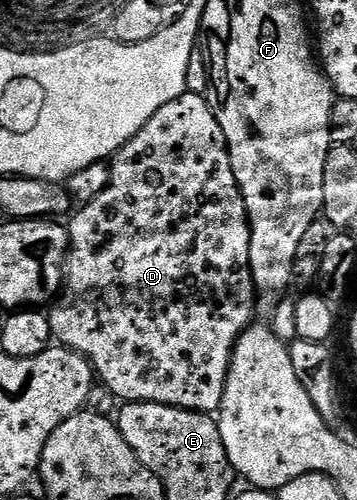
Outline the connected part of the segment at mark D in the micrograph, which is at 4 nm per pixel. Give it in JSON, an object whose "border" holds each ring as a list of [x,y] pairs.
{"border":[[[186,92],[165,103],[165,107],[158,109],[149,123],[145,123],[145,127],[141,127],[141,131],[137,131],[137,135],[129,139],[129,143],[115,152],[114,157],[110,158],[109,166],[111,174],[108,185],[92,201],[82,202],[70,218],[71,247],[67,251],[65,262],[65,284],[49,309],[51,336],[62,348],[72,349],[74,353],[86,357],[101,385],[113,396],[120,397],[120,402],[152,401],[158,405],[171,405],[174,409],[218,414],[219,404],[225,395],[231,352],[235,349],[237,339],[252,324],[254,317],[251,316],[256,316],[257,294],[249,263],[251,220],[247,218],[240,174],[227,150],[225,131],[221,131],[221,123],[217,123],[212,102],[206,96]]]}

